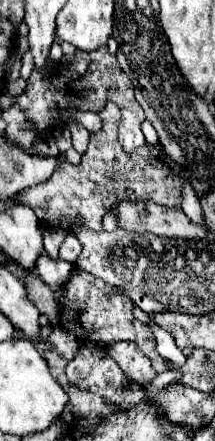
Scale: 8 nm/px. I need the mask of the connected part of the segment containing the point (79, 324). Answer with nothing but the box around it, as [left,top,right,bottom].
[60,267,166,373]

